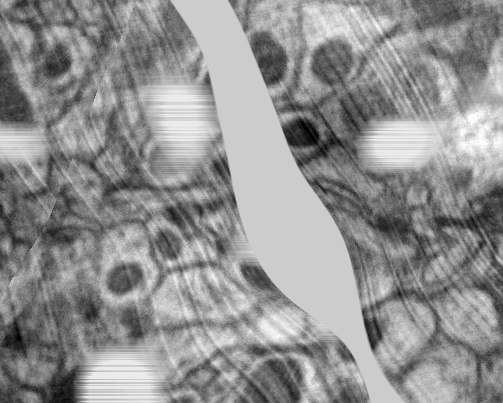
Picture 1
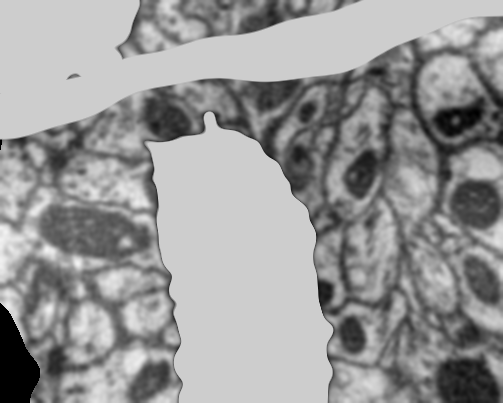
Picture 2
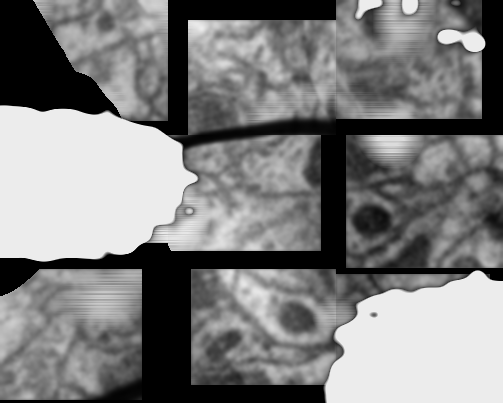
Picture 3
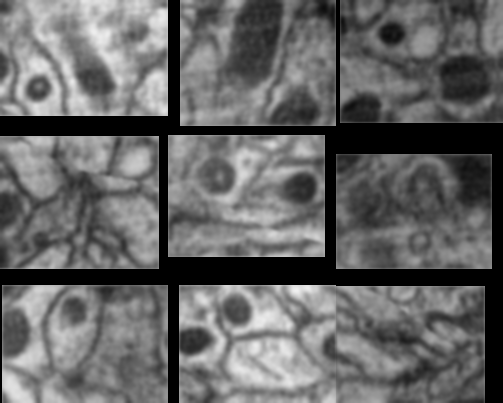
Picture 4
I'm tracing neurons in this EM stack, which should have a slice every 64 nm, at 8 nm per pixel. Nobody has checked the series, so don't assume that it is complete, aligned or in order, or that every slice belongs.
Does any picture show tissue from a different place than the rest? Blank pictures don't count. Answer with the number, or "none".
none

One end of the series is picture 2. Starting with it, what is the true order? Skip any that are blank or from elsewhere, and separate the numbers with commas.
2, 4, 1, 3

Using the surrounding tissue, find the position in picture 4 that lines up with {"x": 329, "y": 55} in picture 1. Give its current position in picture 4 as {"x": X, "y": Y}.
{"x": 358, "y": 111}

